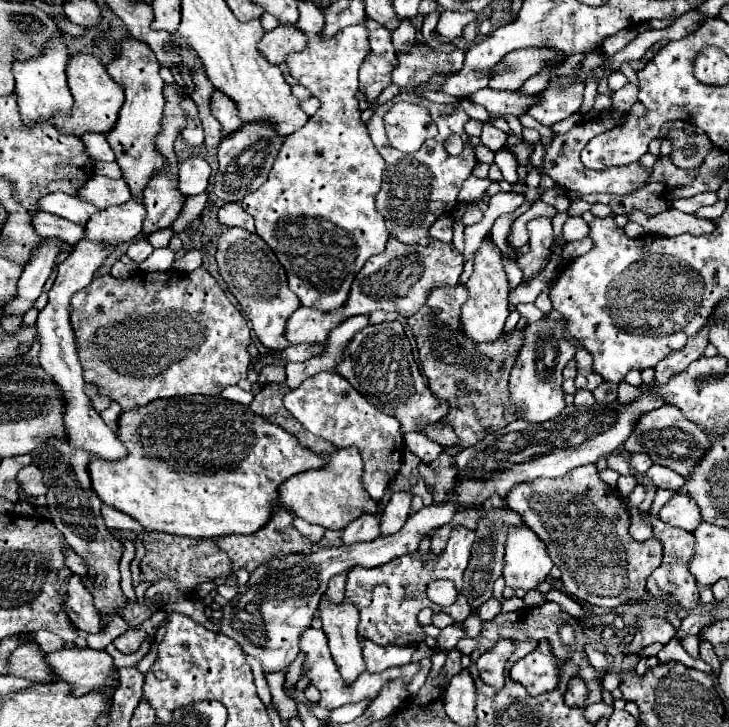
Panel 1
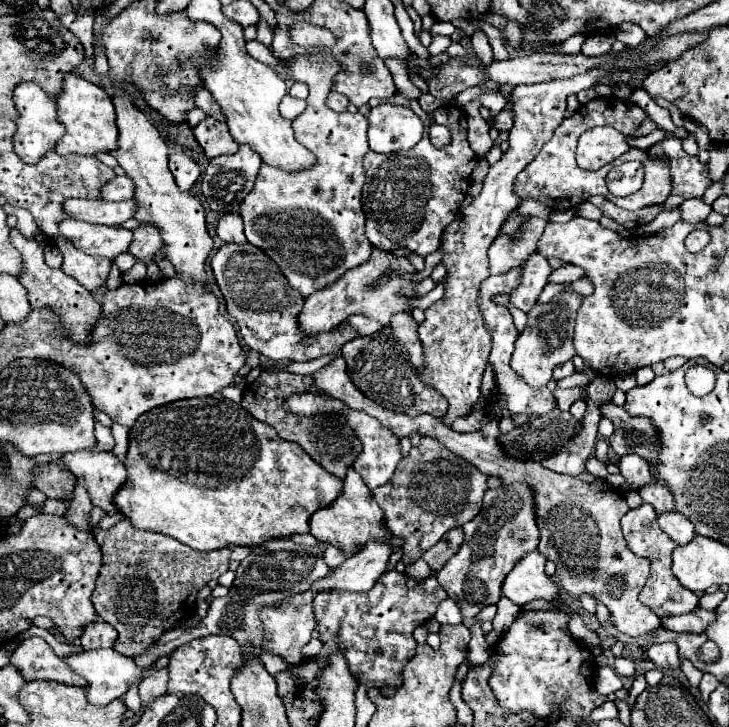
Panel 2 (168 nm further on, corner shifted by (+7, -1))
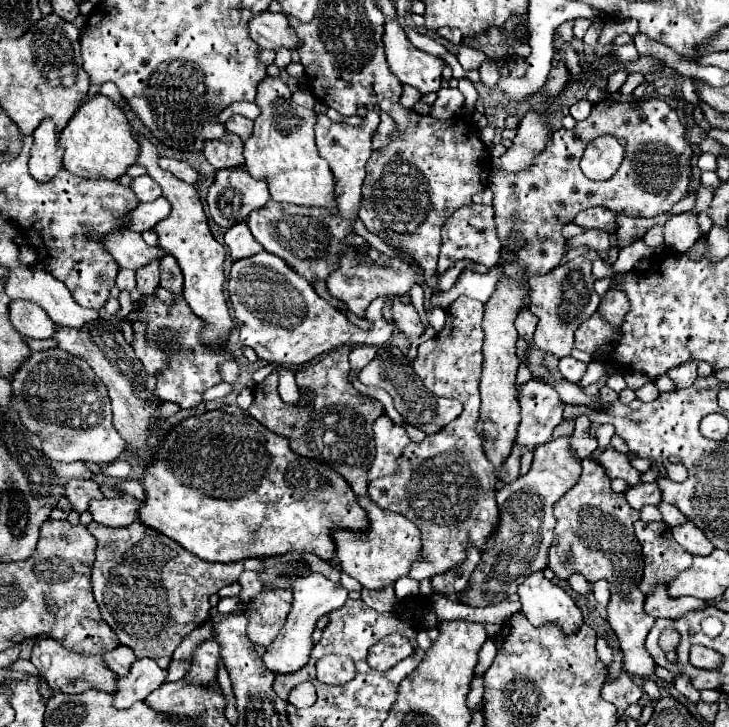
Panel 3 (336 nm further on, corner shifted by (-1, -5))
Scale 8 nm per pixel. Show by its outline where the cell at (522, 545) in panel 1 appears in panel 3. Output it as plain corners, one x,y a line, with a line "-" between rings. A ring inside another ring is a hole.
543,571
529,575
523,585
519,585
517,593
523,603
525,617
535,627
555,623
567,635
573,635
585,623
575,601
559,585
545,579

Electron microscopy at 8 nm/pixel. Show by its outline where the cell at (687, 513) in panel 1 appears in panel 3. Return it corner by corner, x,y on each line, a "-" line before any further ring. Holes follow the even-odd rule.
687,521
685,525
679,525
679,527
673,527
673,537
675,541
685,547
691,555
709,555
713,553
713,543
709,543
709,539
705,537
705,533
693,525
691,521

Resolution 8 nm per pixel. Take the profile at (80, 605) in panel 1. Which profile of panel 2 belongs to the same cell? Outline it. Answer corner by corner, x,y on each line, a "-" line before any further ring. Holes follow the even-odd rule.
95,621
85,625
81,635
81,649
111,648
115,639
117,639
117,631
109,623

